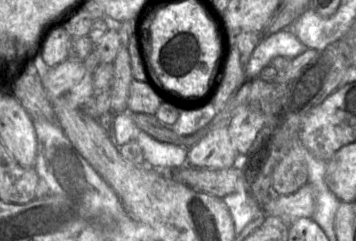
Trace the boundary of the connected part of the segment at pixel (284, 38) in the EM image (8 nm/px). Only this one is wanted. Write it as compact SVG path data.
M288 29L269 34L255 47L245 68L246 79L255 79L263 68L277 56L291 59L303 53L307 47Z

